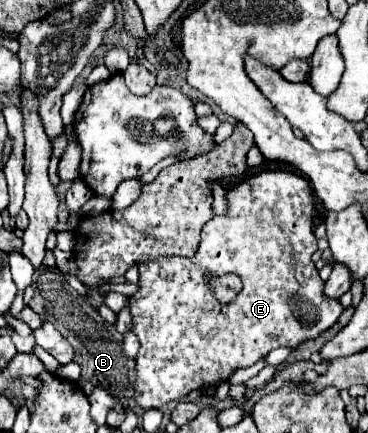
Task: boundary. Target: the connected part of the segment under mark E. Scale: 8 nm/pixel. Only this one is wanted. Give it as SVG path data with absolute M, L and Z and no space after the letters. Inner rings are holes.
M260 170L228 188L226 204L224 216L212 216L210 222L204 224L202 242L192 260L164 256L138 264L140 288L130 296L130 312L132 332L140 340L134 400L144 410L184 400L190 390L196 388L220 386L232 372L252 366L270 350L278 346L296 348L300 342L316 338L328 330L344 310L340 300L324 298L324 282L312 262L312 254L316 252L316 236L312 232L314 194L306 178L286 170ZM228 272L238 274L244 288L234 302L218 304L206 286L206 276Z

